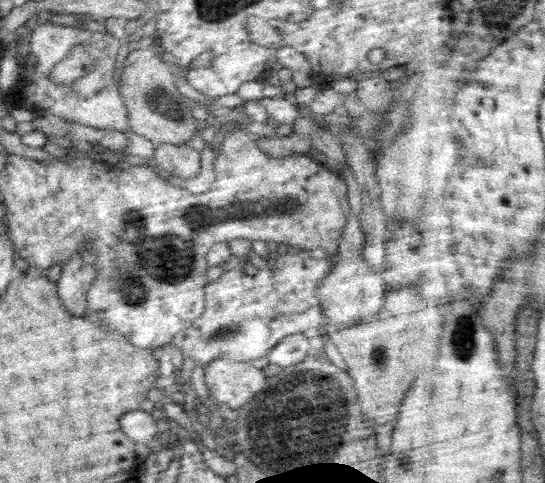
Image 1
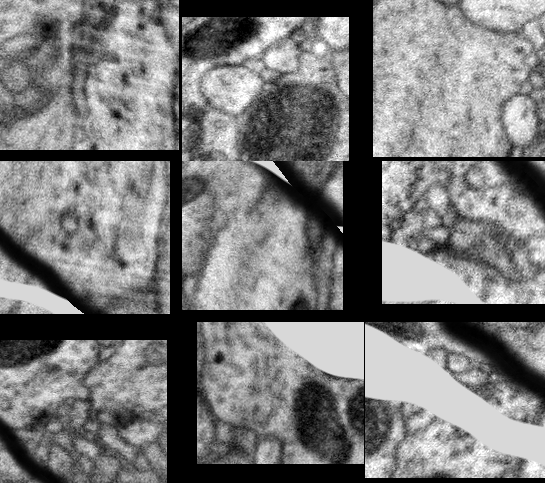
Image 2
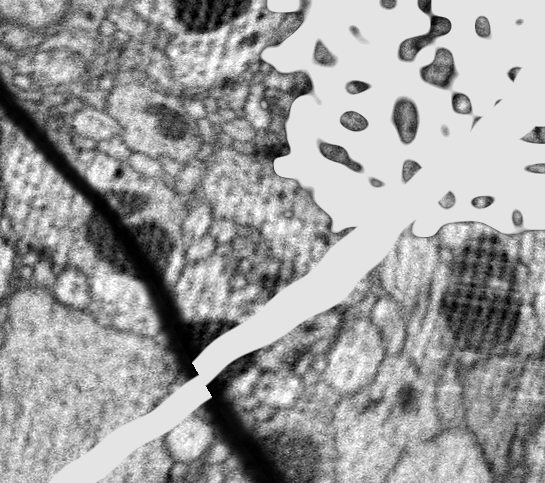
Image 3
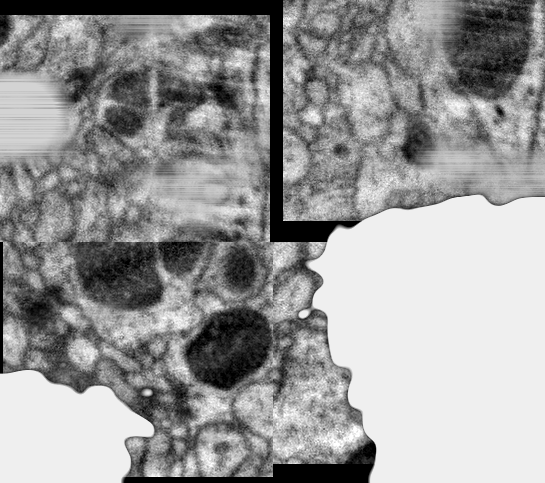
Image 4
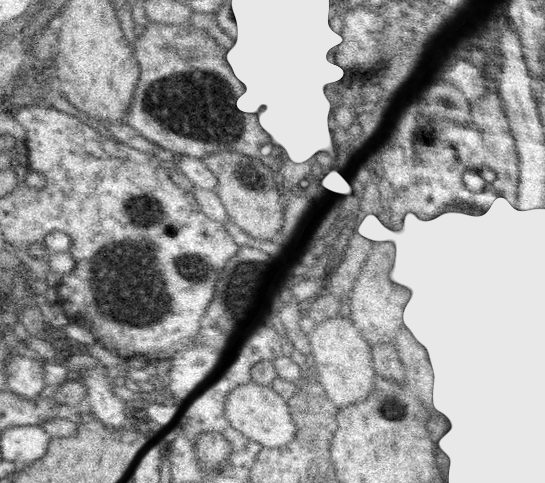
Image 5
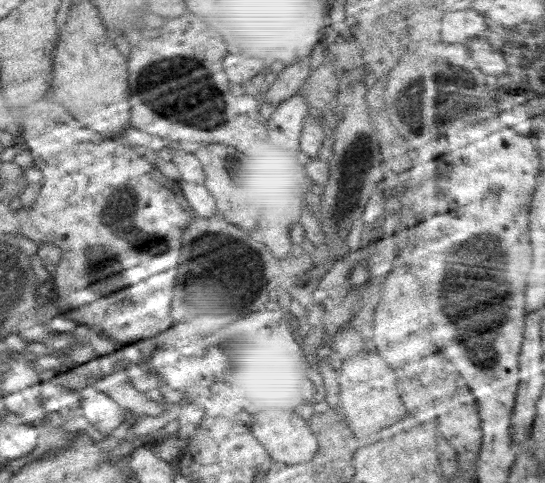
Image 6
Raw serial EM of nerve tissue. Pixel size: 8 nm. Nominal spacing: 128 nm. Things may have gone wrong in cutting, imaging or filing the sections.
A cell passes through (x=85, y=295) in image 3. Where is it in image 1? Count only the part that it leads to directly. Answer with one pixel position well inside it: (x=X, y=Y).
(x=78, y=274)

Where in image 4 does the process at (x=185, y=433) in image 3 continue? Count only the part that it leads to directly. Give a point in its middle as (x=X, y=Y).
(x=159, y=456)

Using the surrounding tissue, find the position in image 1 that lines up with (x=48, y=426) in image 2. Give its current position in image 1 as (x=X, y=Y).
(x=252, y=91)

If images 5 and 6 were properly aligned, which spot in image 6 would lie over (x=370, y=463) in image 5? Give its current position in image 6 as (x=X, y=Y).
(x=386, y=476)

